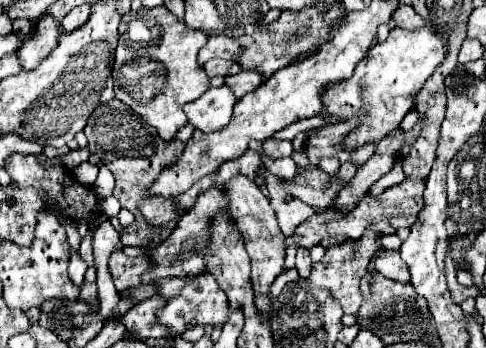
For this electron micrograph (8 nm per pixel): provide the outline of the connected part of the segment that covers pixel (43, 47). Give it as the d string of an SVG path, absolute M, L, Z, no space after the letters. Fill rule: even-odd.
M45 17L37 31L33 33L33 37L25 43L21 43L21 47L17 49L17 57L21 63L23 71L31 71L35 69L35 65L41 63L43 57L47 57L47 53L55 47L57 37L61 35L61 31L57 29L57 23L53 17Z

